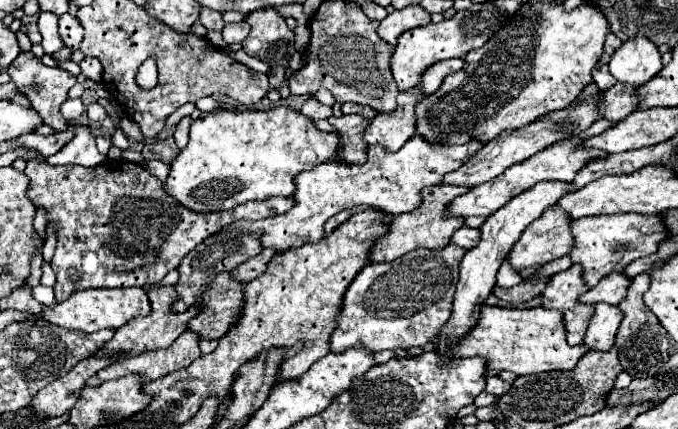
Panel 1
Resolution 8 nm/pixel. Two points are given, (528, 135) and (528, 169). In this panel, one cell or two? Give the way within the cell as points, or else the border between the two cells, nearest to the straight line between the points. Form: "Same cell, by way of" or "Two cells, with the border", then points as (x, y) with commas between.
Two cells, with the border (501, 174), (507, 168), (520, 164), (523, 160), (528, 160), (531, 156), (537, 155), (545, 150), (545, 148), (552, 147), (556, 143)

